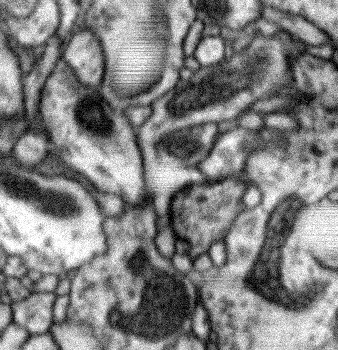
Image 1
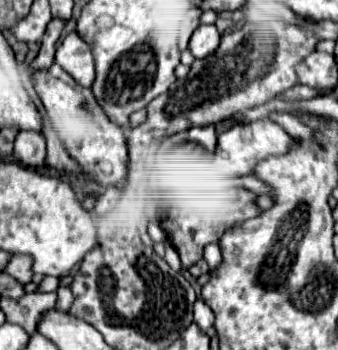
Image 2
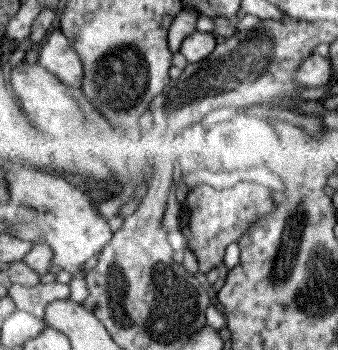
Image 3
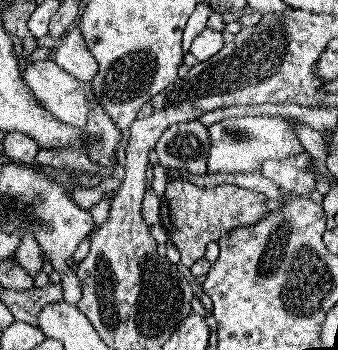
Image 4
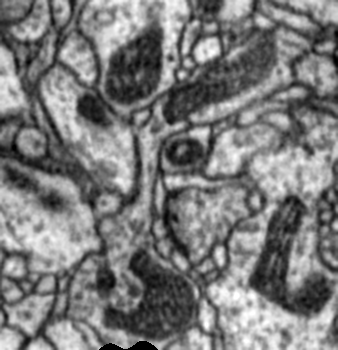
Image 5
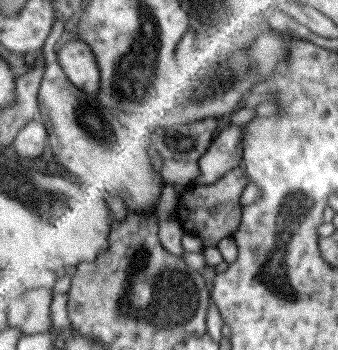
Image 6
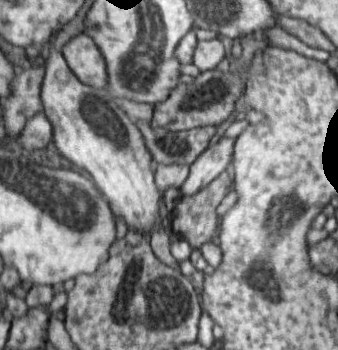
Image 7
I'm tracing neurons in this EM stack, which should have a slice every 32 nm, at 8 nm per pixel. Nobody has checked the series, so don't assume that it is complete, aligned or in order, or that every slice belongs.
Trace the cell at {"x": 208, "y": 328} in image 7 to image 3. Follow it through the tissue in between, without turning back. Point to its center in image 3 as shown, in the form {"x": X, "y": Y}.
{"x": 218, "y": 321}

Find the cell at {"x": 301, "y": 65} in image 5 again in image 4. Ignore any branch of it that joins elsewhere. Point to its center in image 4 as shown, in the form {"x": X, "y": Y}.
{"x": 331, "y": 66}

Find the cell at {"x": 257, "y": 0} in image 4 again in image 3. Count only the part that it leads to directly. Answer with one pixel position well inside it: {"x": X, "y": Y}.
{"x": 251, "y": 4}

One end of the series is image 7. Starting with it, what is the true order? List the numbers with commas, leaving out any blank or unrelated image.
7, 6, 1, 5, 2, 3, 4

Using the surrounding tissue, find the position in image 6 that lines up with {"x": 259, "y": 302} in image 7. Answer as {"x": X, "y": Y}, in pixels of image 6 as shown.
{"x": 270, "y": 301}

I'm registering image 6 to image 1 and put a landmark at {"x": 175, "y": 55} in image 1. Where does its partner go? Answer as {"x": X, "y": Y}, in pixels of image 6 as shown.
{"x": 169, "y": 66}

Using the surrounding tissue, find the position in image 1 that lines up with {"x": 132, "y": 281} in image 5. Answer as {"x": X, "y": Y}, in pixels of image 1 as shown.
{"x": 130, "y": 281}

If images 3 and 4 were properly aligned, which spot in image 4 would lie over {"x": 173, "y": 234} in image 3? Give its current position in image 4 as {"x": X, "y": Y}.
{"x": 156, "y": 224}

